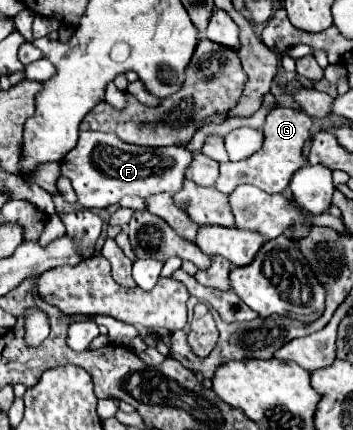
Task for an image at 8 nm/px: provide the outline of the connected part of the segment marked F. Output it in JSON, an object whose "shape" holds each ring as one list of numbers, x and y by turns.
{"shape":[[79,132,77,146,61,160,61,174,67,176,77,192,77,202,85,208,105,208,117,204,125,194,147,198,149,194,177,194,185,182,185,172,193,154,183,146,145,148,121,142,115,134]]}

